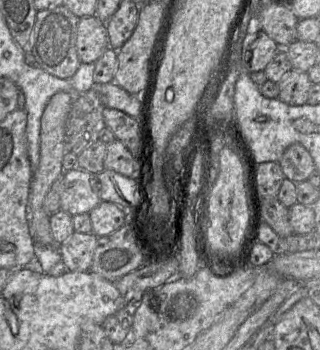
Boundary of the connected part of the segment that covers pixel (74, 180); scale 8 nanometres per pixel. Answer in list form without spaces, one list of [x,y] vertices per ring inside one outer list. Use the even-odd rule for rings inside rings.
[[[74,168],[62,174],[63,190],[60,196],[61,210],[71,216],[90,213],[101,203],[96,192],[96,175]]]

